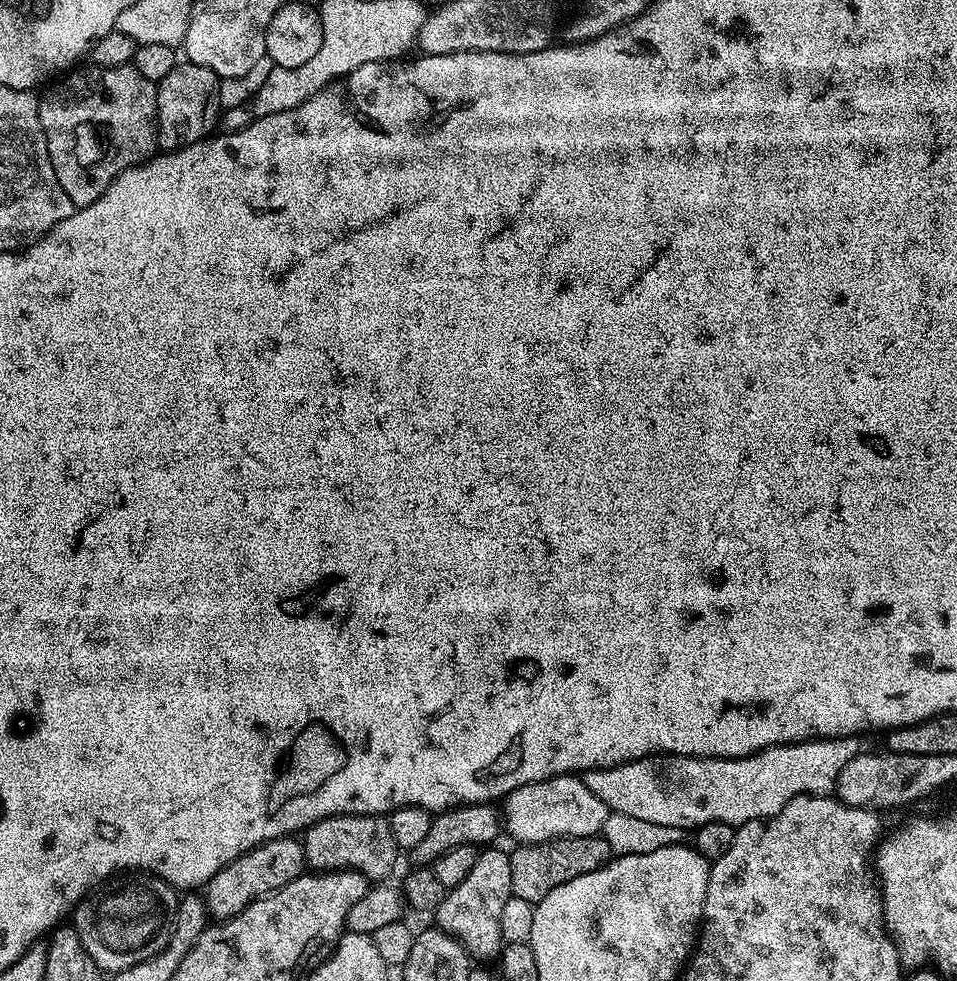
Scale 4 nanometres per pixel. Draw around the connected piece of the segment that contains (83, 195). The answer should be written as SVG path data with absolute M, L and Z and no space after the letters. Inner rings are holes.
M88 66L85 72L76 71L72 70L61 75L51 85L53 88L45 96L39 97L46 160L52 166L52 175L58 178L58 186L62 186L66 198L70 198L73 209L90 206L90 202L94 202L110 186L114 177L135 164L144 163L158 148L155 83L144 78L133 66L127 68Z

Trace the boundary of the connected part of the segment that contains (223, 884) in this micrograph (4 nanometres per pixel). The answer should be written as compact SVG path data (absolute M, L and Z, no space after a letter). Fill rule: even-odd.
M295 835L265 840L234 862L227 864L222 870L218 870L218 874L214 874L214 878L208 880L202 889L204 906L213 921L230 920L261 896L276 892L282 886L305 875L305 872L304 846Z

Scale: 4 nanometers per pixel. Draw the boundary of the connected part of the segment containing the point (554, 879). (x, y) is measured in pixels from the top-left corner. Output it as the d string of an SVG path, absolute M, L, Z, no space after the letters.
M600 834L563 836L542 843L520 844L516 848L509 853L511 892L513 896L525 899L533 906L558 885L582 874L593 873L607 863L612 854L609 843Z

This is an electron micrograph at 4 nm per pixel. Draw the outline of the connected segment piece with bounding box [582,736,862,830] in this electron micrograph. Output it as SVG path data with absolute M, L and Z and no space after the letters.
M855 736L806 740L802 744L766 748L740 760L701 760L699 756L657 754L613 768L592 768L583 773L582 779L586 790L590 790L594 798L602 798L609 813L630 814L630 818L642 818L645 822L658 822L658 826L678 826L685 830L695 830L714 821L737 828L748 821L768 819L796 796L829 795L842 766L850 758L860 755L860 742Z

